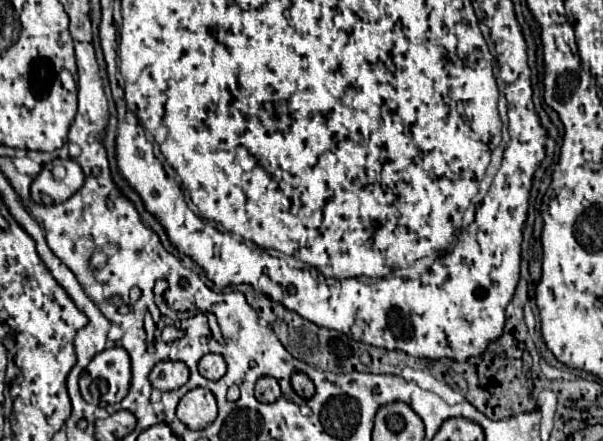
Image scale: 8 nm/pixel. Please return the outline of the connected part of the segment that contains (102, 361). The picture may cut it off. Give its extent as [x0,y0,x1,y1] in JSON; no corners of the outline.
[80,345,132,405]

